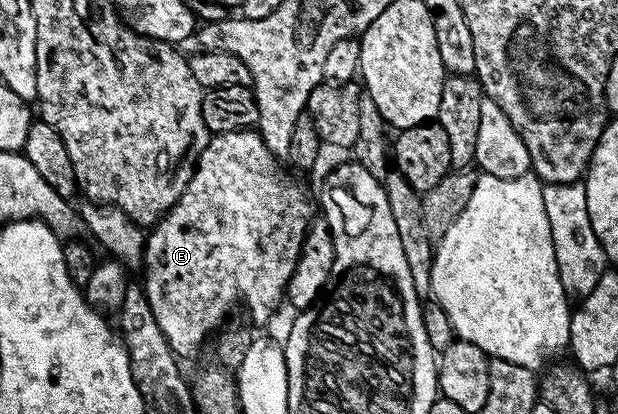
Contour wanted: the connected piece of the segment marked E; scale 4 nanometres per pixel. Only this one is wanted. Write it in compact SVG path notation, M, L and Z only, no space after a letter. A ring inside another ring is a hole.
M249 129L247 131L231 131L225 135L212 135L203 144L203 147L204 152L201 153L200 160L196 163L196 172L189 177L188 184L183 184L180 196L176 198L176 203L172 208L164 214L159 223L147 232L144 244L144 261L142 264L144 296L148 299L150 313L154 313L154 321L158 321L158 329L162 329L170 349L176 355L177 360L180 361L194 358L203 349L208 334L211 331L216 333L221 330L222 324L229 318L229 316L227 317L228 310L239 299L244 302L245 309L252 314L253 320L251 319L251 322L253 324L264 323L271 317L272 310L279 305L280 299L282 303L285 298L288 290L288 279L294 273L296 258L300 256L300 246L305 233L308 231L308 225L314 218L312 203L308 200L307 193L280 168L281 160L273 155L271 149L264 144L264 139L260 136L259 130Z

